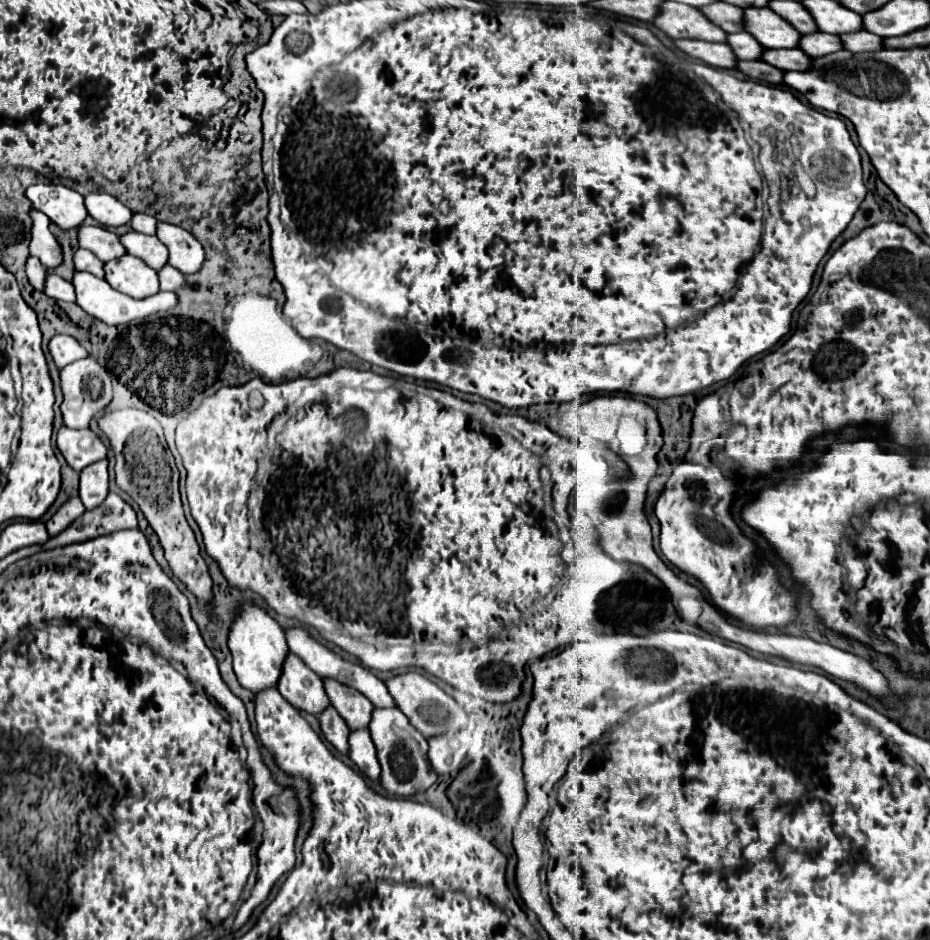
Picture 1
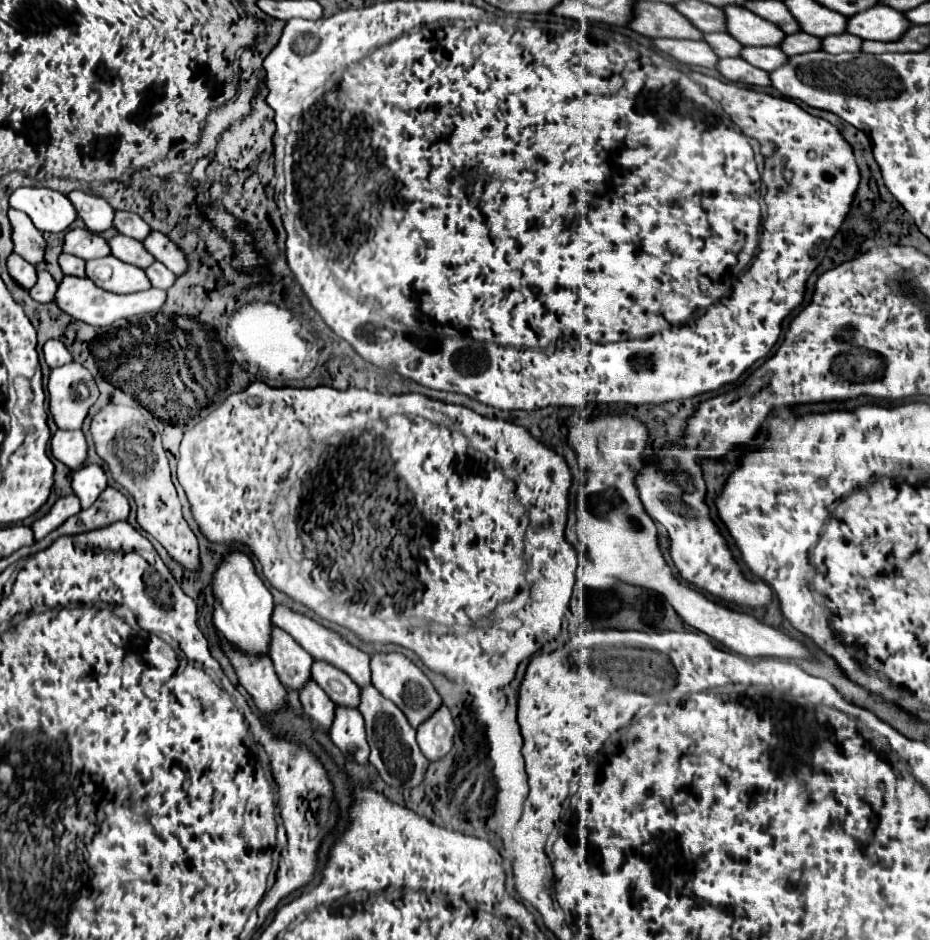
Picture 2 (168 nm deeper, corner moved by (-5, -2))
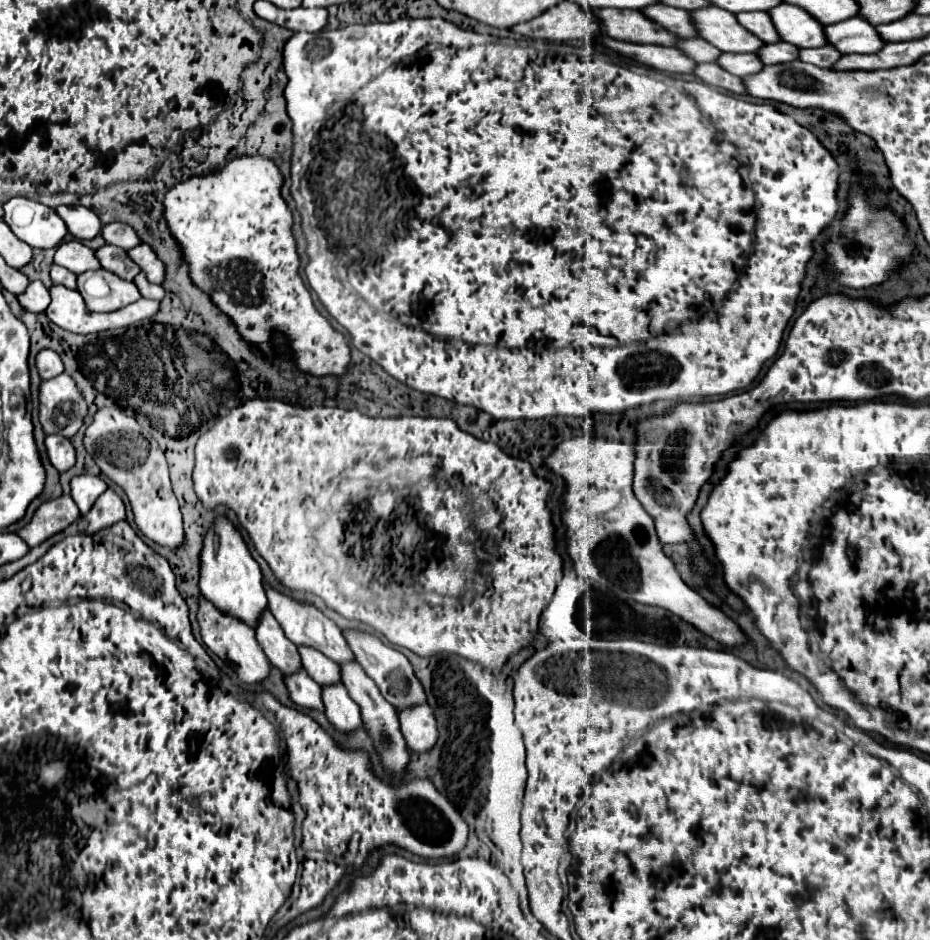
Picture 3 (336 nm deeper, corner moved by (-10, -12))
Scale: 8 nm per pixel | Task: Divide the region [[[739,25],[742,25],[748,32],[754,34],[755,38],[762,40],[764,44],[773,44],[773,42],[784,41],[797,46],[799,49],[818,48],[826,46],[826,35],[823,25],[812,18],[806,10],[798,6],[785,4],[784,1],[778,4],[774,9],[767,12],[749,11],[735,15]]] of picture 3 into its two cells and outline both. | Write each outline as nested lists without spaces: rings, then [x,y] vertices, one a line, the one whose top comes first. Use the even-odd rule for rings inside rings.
[[[782,1],[774,9],[768,10],[767,14],[780,35],[780,41],[789,42],[799,49],[826,46],[823,25],[806,10]]]
[[[763,11],[742,12],[735,15],[739,25],[764,44],[773,44],[780,41],[777,29],[774,28],[770,15]]]

